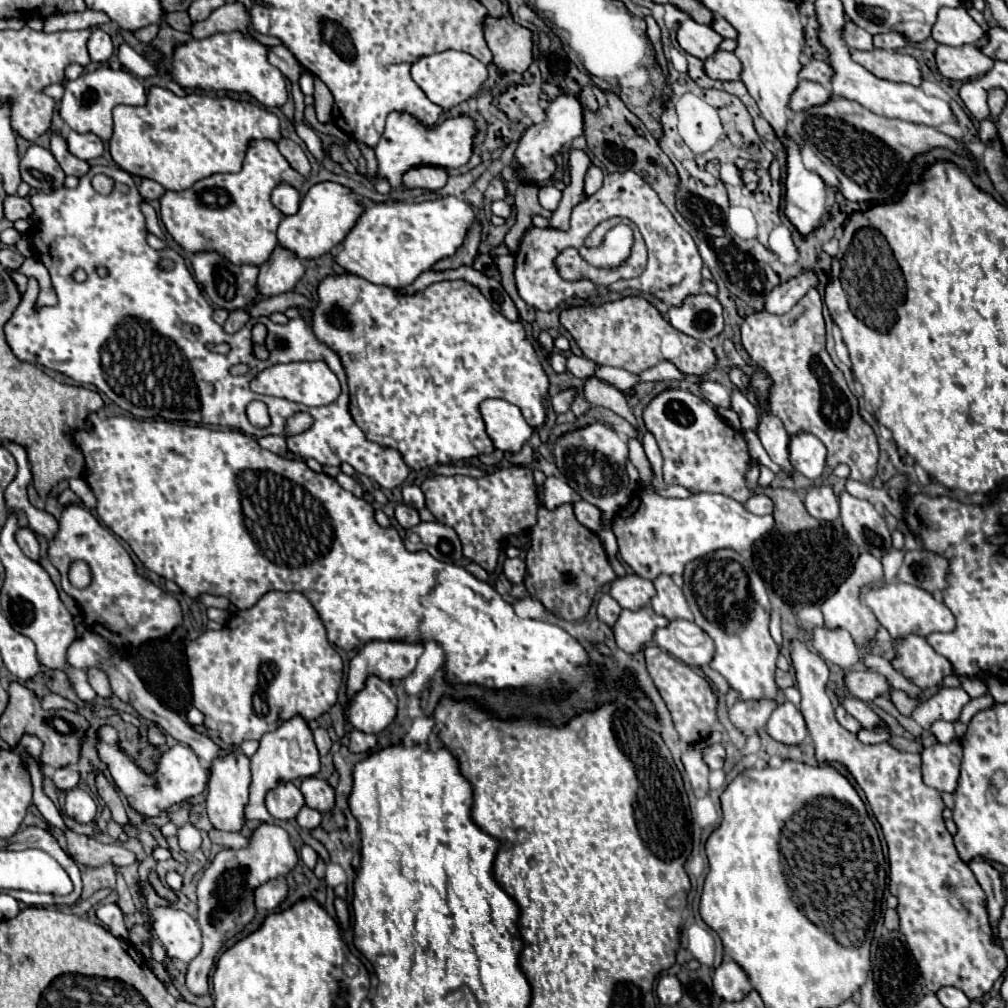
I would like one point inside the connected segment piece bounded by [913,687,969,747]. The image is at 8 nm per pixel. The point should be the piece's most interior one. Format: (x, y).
(946, 704)

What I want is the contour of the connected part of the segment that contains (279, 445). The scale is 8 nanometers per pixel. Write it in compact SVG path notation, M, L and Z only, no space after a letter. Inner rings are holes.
M265 435L265 437L259 437L257 443L259 443L263 449L269 449L269 451L279 453L279 455L285 455L285 453L287 453L287 445L285 445L285 439L283 439L283 437Z

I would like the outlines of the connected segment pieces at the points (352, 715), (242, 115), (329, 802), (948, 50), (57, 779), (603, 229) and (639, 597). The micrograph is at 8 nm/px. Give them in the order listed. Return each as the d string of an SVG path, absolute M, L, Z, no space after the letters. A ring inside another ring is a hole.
M369 675L365 687L349 699L345 707L345 719L351 727L363 733L379 733L393 721L395 711L397 695L393 685L377 675Z
M153 87L147 95L145 107L129 107L119 105L113 109L115 131L109 141L113 161L131 175L147 177L163 185L171 191L185 191L195 181L209 177L213 173L237 173L241 169L247 145L251 139L273 139L279 141L279 119L261 107L255 107L245 101L236 101L224 96L223 99L213 99L203 92L191 92L187 97L177 97L175 93Z
M317 777L303 779L301 793L305 797L307 807L317 809L319 813L327 813L335 807L335 791L325 779L317 779Z
M939 45L935 51L935 59L941 75L957 81L981 77L995 63L991 57L983 55L975 45L961 45L961 47Z
M67 765L67 767L61 767L61 769L55 769L55 773L51 775L51 781L55 785L55 789L59 791L67 791L67 789L73 789L79 781L79 771L75 765Z
M613 217L613 219L607 219L607 221L599 223L599 225L589 233L589 237L587 237L585 245L587 245L587 247L599 247L599 245L603 243L603 239L605 239L605 233L607 233L611 227L619 225L619 223L623 223L623 219L621 219L621 217Z
M627 573L611 583L611 597L623 609L641 609L641 605L649 605L653 593L655 593L653 581L643 579L637 573Z

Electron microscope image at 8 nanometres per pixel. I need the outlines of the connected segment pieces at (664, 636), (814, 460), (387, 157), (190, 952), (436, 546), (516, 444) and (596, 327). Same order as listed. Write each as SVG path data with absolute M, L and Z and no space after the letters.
M675 619L667 627L659 627L653 635L655 643L691 667L701 667L713 657L713 639L693 621Z
M797 433L789 437L789 461L795 471L809 479L817 479L825 469L825 445L811 433Z
M391 111L387 115L385 123L385 133L381 135L381 141L375 147L375 157L377 157L377 175L387 179L393 189L403 187L403 175L413 169L413 167L463 167L469 163L473 155L473 141L477 135L477 125L475 119L469 115L459 115L459 117L449 117L439 125L425 125L421 123L415 115L405 113L405 111Z
M163 905L153 909L151 917L155 935L167 947L169 957L189 963L201 951L201 931L191 915Z
M419 523L407 529L405 547L409 551L427 551L445 563L459 563L463 559L457 533L443 523Z
M487 399L479 407L487 435L501 451L519 451L533 435L521 411L505 399Z
M629 295L601 305L567 307L559 315L561 325L571 333L583 355L597 365L621 367L631 373L641 373L665 361L661 341L667 333L675 333L671 323L645 297Z

